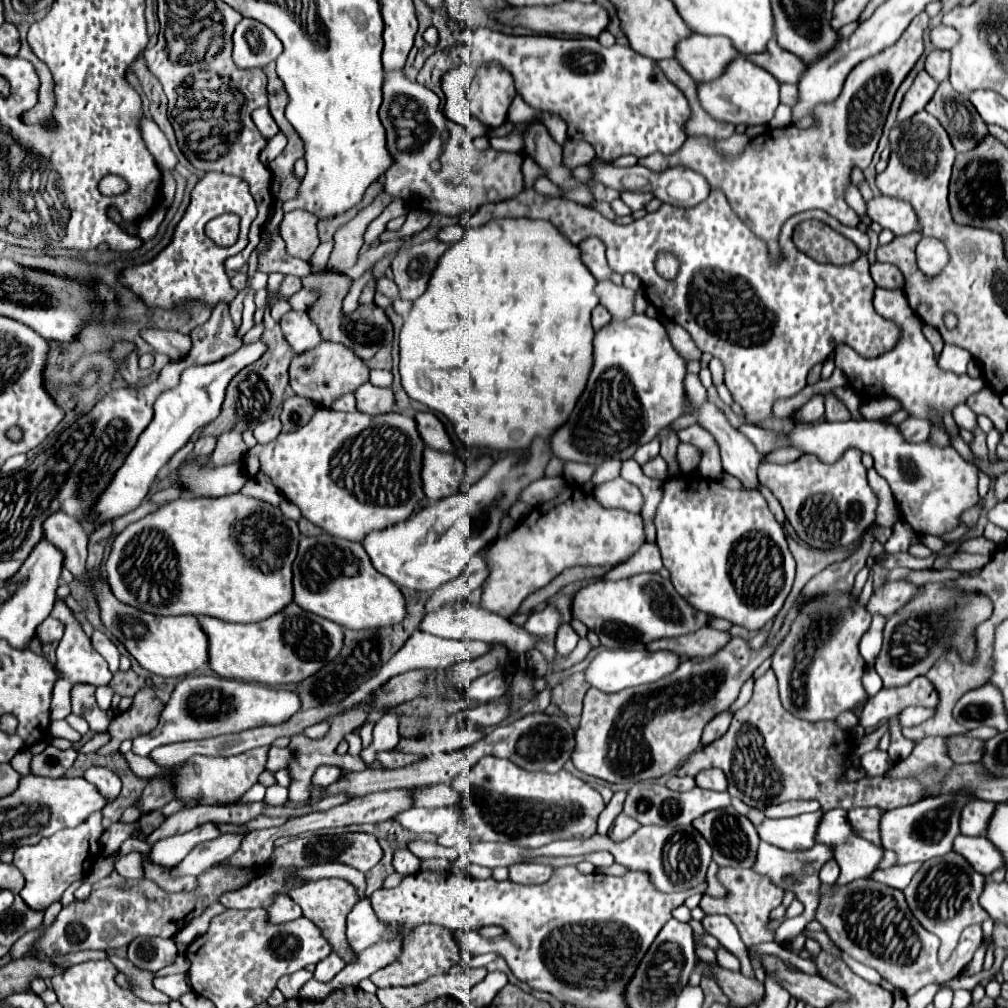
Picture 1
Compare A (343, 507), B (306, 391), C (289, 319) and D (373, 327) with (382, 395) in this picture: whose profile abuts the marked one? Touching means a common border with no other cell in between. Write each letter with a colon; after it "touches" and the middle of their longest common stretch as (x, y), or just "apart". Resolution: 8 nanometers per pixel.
A: touches (374, 414)
B: touches (359, 386)
C: apart
D: apart

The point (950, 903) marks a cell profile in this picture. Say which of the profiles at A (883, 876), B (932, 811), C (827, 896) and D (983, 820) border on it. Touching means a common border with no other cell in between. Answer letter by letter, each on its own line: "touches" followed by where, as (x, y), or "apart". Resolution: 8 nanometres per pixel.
A: touches (911, 878)
B: touches (936, 857)
C: touches (933, 932)
D: apart

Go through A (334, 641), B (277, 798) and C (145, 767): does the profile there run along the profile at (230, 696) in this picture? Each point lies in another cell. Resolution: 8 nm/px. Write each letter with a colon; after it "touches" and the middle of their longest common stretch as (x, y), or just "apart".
A: touches (249, 682)
B: apart
C: touches (139, 755)

